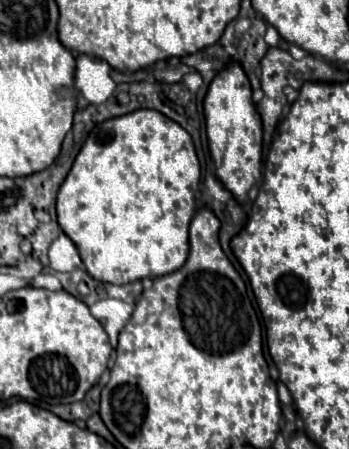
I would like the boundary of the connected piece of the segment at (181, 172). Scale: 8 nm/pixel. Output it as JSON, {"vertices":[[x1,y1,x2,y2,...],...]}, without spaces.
{"vertices":[[138,109,96,125,78,151,70,173,56,195,62,231,80,251,86,271,104,283,126,285,144,277,156,279,180,269,188,257,188,225,200,185,200,163,186,129,154,109]]}

